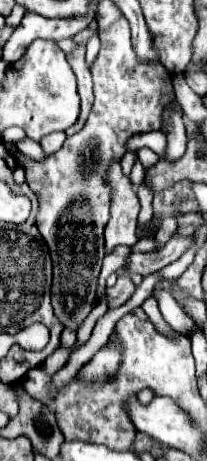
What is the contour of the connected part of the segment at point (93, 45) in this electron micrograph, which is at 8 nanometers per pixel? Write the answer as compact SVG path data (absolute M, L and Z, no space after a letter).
M95 33L87 42L86 45L86 62L89 67L92 66L100 50L100 40L98 35Z

